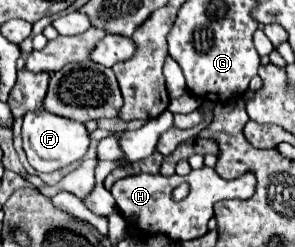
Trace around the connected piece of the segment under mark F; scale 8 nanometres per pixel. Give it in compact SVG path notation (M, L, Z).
M42 108L36 112L28 112L24 116L22 138L24 138L24 150L28 156L28 162L38 172L54 172L54 170L60 170L64 166L72 164L72 162L82 160L88 150L88 142L90 142L88 130L84 124L50 114Z

